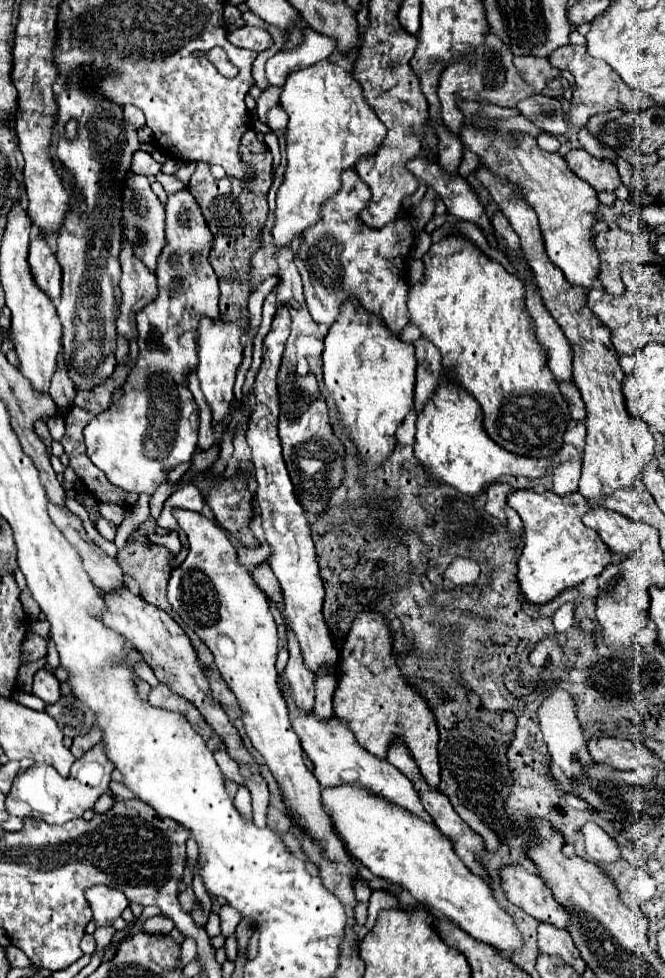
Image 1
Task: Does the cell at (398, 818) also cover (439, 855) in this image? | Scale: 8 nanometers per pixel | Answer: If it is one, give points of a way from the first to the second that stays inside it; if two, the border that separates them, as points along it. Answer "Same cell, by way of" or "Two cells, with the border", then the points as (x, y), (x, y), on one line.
Same cell, by way of (407, 839)

